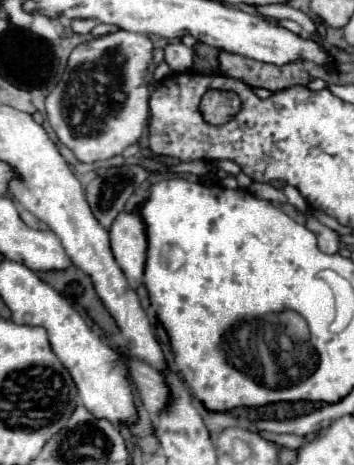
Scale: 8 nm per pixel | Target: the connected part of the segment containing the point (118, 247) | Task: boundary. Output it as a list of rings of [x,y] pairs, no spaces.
[[[123,210],[109,228],[111,252],[129,280],[131,288],[139,288],[143,282],[145,252],[147,252],[147,228],[137,210]]]

